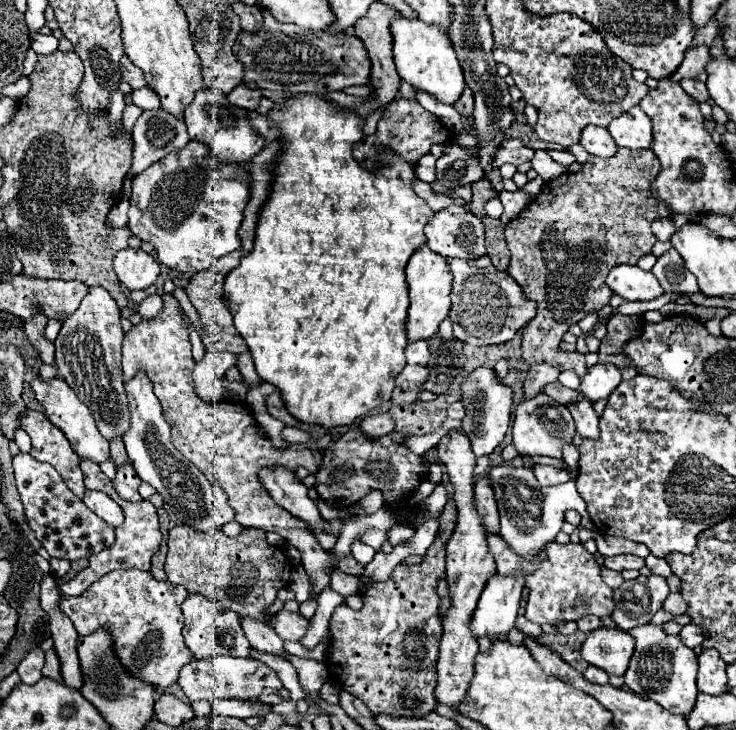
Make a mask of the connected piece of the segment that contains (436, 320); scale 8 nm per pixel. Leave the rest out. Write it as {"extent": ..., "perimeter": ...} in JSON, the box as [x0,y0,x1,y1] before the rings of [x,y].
{"extent":[407,245,453,341],"perimeter":[[[421,245],[407,263],[407,283],[409,283],[409,319],[407,319],[407,337],[409,341],[429,339],[437,333],[439,323],[447,317],[451,309],[451,285],[453,273],[443,257],[431,253],[427,245]]]}

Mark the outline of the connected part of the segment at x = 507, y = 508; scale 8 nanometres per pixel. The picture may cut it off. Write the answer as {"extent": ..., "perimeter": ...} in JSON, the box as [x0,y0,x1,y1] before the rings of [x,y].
{"extent":[489,463,594,561],"perimeter":[[[509,463],[491,467],[489,479],[491,479],[491,487],[495,491],[497,509],[501,515],[501,537],[509,545],[509,549],[515,555],[519,555],[521,559],[533,561],[545,549],[547,543],[555,541],[555,537],[563,525],[563,513],[567,509],[578,511],[582,516],[584,528],[594,528],[586,510],[586,503],[579,497],[573,481],[567,481],[567,483],[555,485],[555,487],[543,487],[537,483],[537,479],[533,475],[533,467],[529,467],[529,465],[515,467]]]}

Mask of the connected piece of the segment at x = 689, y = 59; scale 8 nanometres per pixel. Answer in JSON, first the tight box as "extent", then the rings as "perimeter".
{"extent":[673,45,711,81],"perimeter":[[[701,45],[701,47],[693,47],[685,53],[683,63],[679,65],[679,69],[673,73],[673,81],[681,81],[683,77],[691,77],[691,79],[699,79],[705,81],[707,79],[707,71],[705,65],[711,61],[711,53],[709,47]]]}

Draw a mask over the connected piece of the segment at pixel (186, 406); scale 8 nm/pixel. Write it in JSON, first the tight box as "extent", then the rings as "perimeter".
{"extent":[123,295,333,599],"perimeter":[[[161,295],[163,299],[163,311],[153,317],[153,319],[143,319],[139,325],[133,325],[131,331],[125,335],[123,339],[123,379],[129,381],[137,369],[143,369],[145,373],[149,373],[149,379],[153,381],[155,387],[155,395],[163,407],[163,415],[165,421],[171,425],[171,441],[177,447],[177,451],[187,457],[207,479],[213,487],[221,487],[227,493],[227,501],[231,505],[231,509],[235,511],[235,519],[239,525],[243,527],[257,527],[263,531],[271,531],[277,535],[283,535],[303,557],[303,567],[309,575],[311,581],[311,599],[317,599],[317,595],[329,585],[329,575],[333,571],[333,563],[331,563],[331,555],[317,543],[317,539],[305,529],[305,523],[299,521],[297,517],[291,517],[291,513],[287,513],[285,509],[281,509],[271,497],[269,493],[265,493],[263,485],[257,479],[257,471],[261,467],[271,467],[271,465],[283,465],[291,471],[295,471],[297,467],[307,467],[309,473],[317,473],[317,463],[315,463],[315,455],[303,447],[303,445],[289,445],[287,449],[275,449],[271,445],[271,441],[259,431],[259,425],[255,421],[255,417],[251,415],[249,407],[241,401],[235,399],[225,399],[217,405],[203,401],[193,387],[193,357],[191,357],[191,343],[189,343],[189,333],[187,333],[187,325],[181,317],[181,307],[177,303],[177,299],[173,295]]]}

